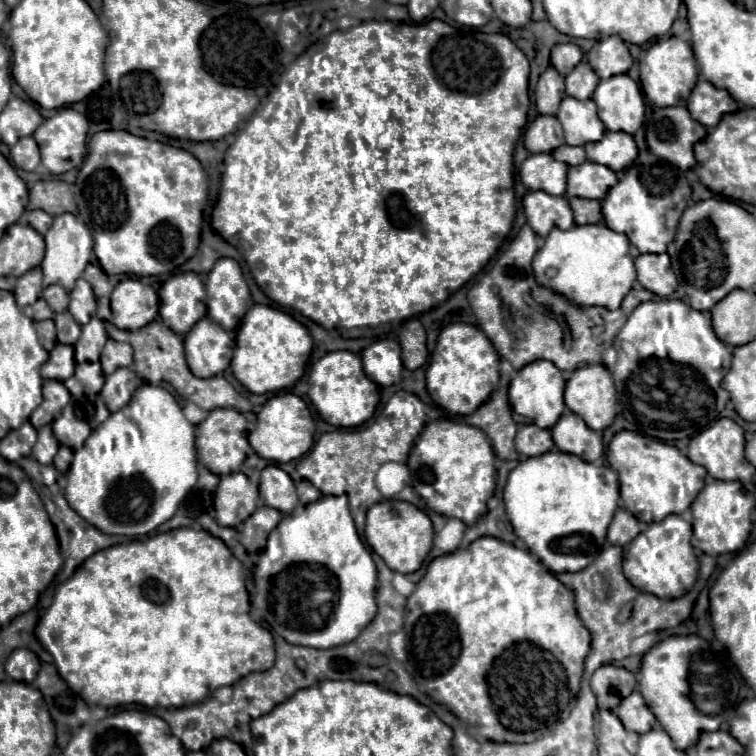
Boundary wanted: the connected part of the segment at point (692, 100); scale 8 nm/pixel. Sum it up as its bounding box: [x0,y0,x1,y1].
[688,80,738,128]

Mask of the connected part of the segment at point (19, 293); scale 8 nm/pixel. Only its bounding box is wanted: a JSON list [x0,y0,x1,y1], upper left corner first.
[16,268,42,306]

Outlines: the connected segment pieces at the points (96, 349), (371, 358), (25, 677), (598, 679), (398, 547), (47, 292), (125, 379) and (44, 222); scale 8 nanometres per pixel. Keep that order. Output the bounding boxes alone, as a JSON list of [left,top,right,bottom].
[[74,316,108,362],[362,338,402,386],[6,648,40,684],[590,664,636,710],[364,500,434,574],[42,284,70,312],[100,368,142,412],[28,210,52,234]]

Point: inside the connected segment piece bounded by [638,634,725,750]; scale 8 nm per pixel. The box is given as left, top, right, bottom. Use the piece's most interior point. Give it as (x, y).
(664, 673)

